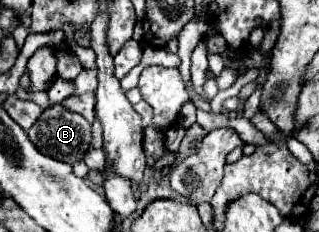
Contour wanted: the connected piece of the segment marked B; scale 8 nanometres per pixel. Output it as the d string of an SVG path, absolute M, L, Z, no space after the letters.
M53 105L41 113L27 135L41 153L65 163L75 163L83 159L89 149L91 125L81 115Z

